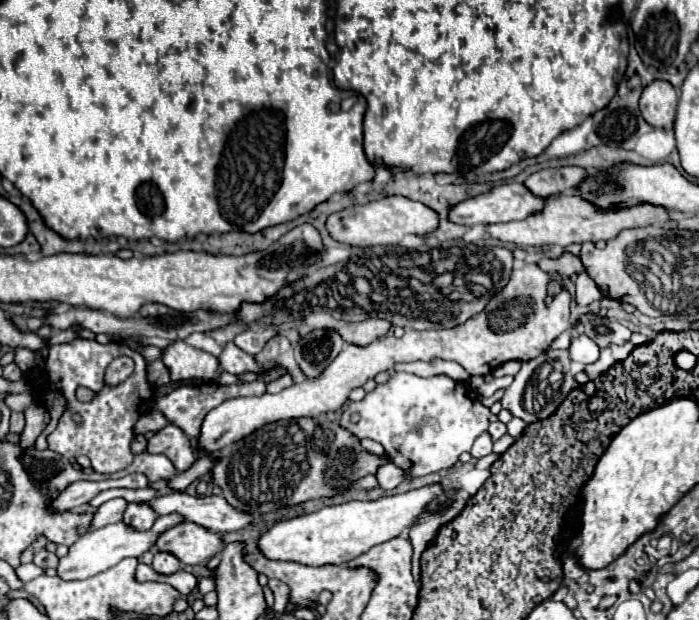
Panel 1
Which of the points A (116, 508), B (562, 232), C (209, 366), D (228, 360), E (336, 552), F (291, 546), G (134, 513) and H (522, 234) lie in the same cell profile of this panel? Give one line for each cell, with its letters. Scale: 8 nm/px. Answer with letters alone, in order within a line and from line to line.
A
B H
C
D
E F
G

